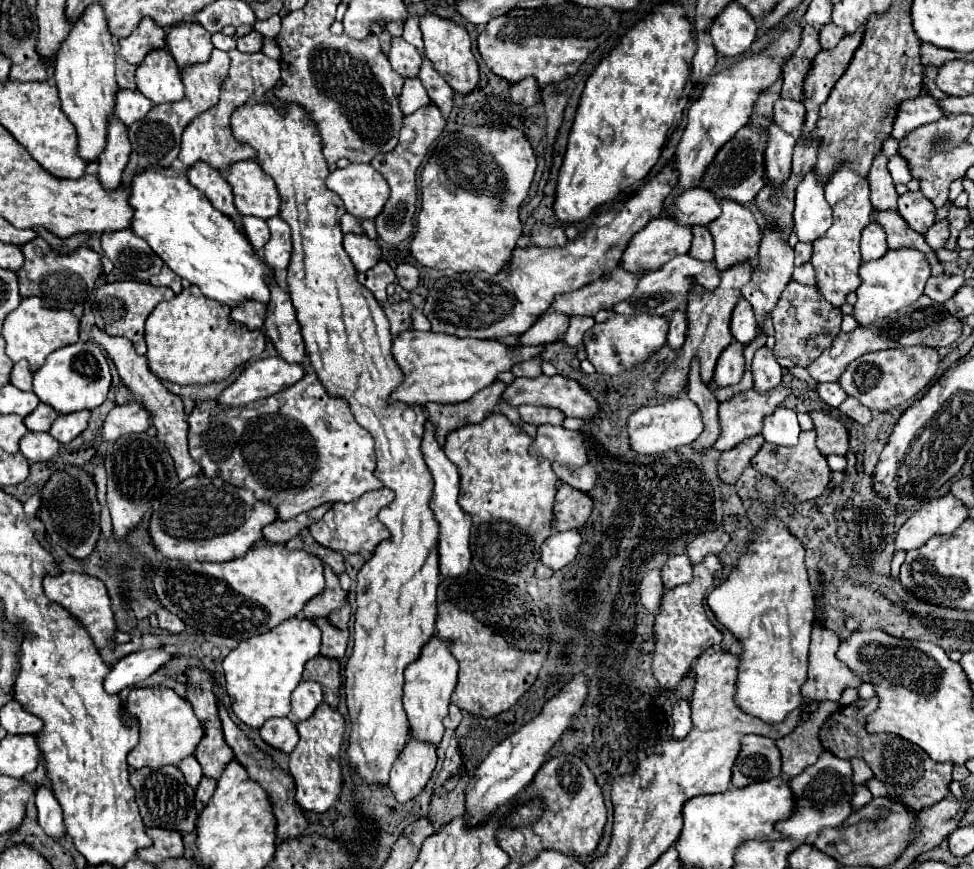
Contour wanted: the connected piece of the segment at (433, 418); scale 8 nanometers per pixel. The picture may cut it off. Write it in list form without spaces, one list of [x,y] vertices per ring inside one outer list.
[[[494,381],[492,385],[478,391],[476,395],[472,395],[472,399],[468,399],[464,403],[454,403],[454,405],[428,403],[426,405],[428,421],[436,427],[434,433],[436,433],[436,441],[440,443],[440,447],[444,447],[446,435],[450,431],[456,431],[464,425],[480,423],[490,413],[494,413],[504,389],[506,389],[506,385],[502,381]]]

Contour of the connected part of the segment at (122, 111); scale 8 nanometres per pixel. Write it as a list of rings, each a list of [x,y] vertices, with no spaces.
[[[122,89],[116,95],[116,109],[114,109],[114,113],[126,125],[132,125],[134,121],[142,119],[150,109],[152,109],[152,103],[138,89],[134,89],[134,91]]]

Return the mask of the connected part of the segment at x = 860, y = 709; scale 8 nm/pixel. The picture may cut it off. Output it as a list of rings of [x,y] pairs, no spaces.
[[[872,697],[872,699],[854,701],[852,705],[834,711],[820,729],[822,747],[840,759],[862,757],[868,763],[868,767],[874,771],[876,779],[886,783],[888,795],[900,799],[914,811],[920,811],[924,807],[942,801],[950,793],[948,785],[952,781],[952,765],[934,763],[918,745],[908,743],[906,739],[900,739],[892,733],[868,733],[860,725],[860,715],[870,715],[876,707],[878,707],[878,699]]]

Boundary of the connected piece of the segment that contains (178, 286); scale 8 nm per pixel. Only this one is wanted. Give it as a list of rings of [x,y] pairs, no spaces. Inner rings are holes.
[[[166,265],[162,267],[162,271],[160,271],[158,275],[152,275],[150,283],[152,283],[152,285],[166,285],[166,287],[174,289],[174,293],[180,293],[180,291],[182,291],[182,281],[180,281],[180,277],[178,277],[174,271],[168,271]]]

